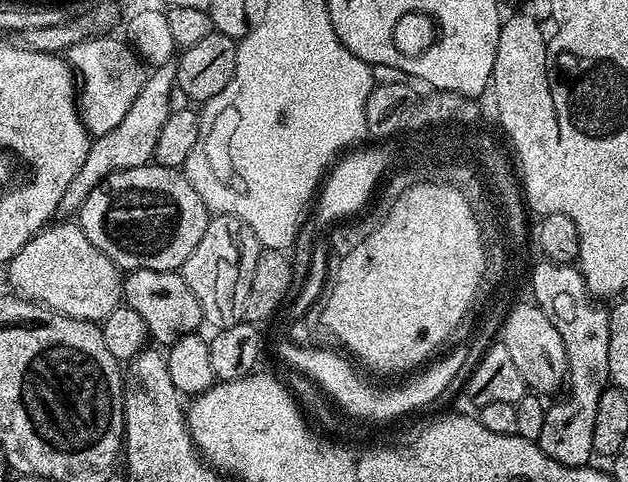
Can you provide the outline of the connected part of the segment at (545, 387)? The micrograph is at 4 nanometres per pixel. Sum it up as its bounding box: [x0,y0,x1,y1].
[500,302,569,394]

